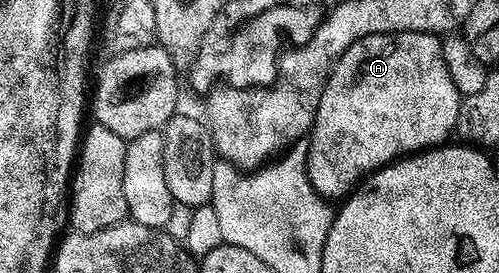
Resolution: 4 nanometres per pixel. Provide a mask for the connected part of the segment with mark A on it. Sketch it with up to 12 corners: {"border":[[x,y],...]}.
{"border":[[439,35],[356,40],[307,151],[323,198],[443,145],[462,98]]}

